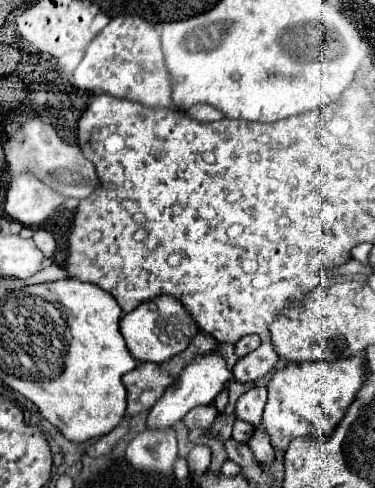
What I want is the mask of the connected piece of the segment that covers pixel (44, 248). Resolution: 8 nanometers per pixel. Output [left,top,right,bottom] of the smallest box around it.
[33,228,55,258]

